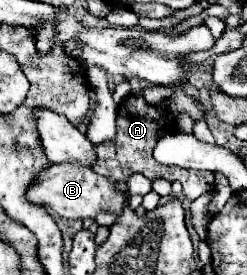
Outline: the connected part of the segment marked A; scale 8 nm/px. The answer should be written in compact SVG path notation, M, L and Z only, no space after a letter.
M132 90L132 94L118 106L118 116L116 116L116 138L108 140L104 144L96 146L96 162L92 164L92 170L104 178L110 180L128 180L132 174L142 174L148 180L164 178L168 182L180 182L184 188L184 198L196 200L198 196L212 192L214 190L214 174L212 172L198 172L198 170L186 170L186 168L176 168L176 166L164 166L154 160L152 155L156 142L160 140L164 130L174 130L174 120L168 114L166 104L148 104L144 100L142 90Z

